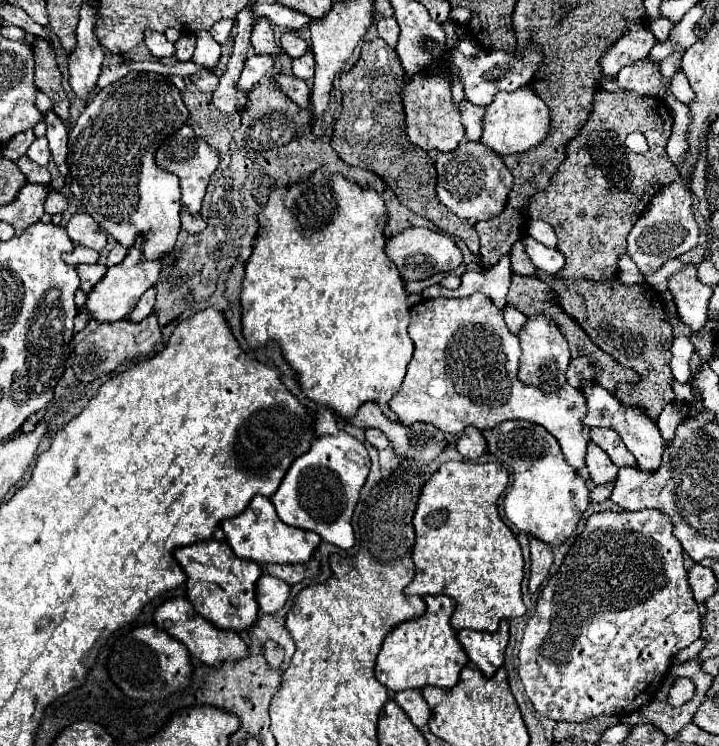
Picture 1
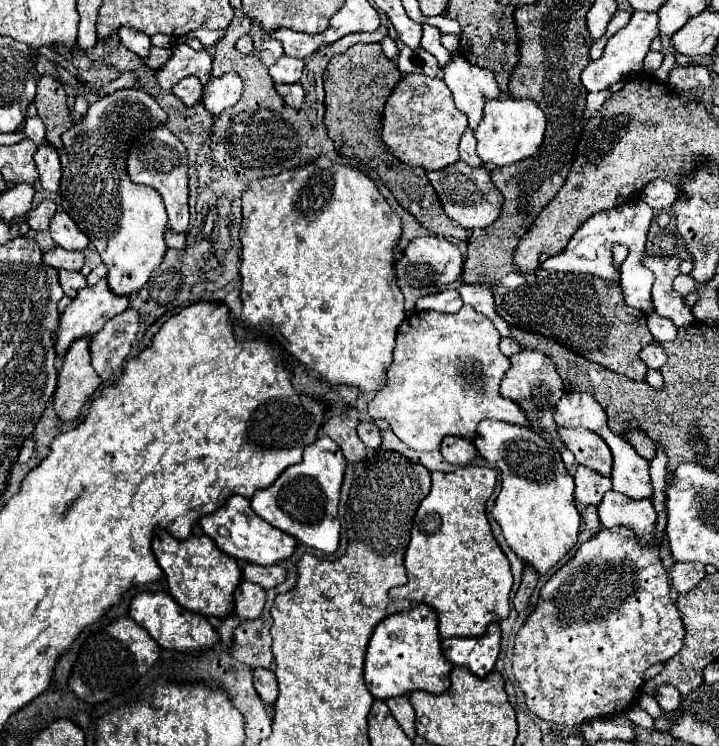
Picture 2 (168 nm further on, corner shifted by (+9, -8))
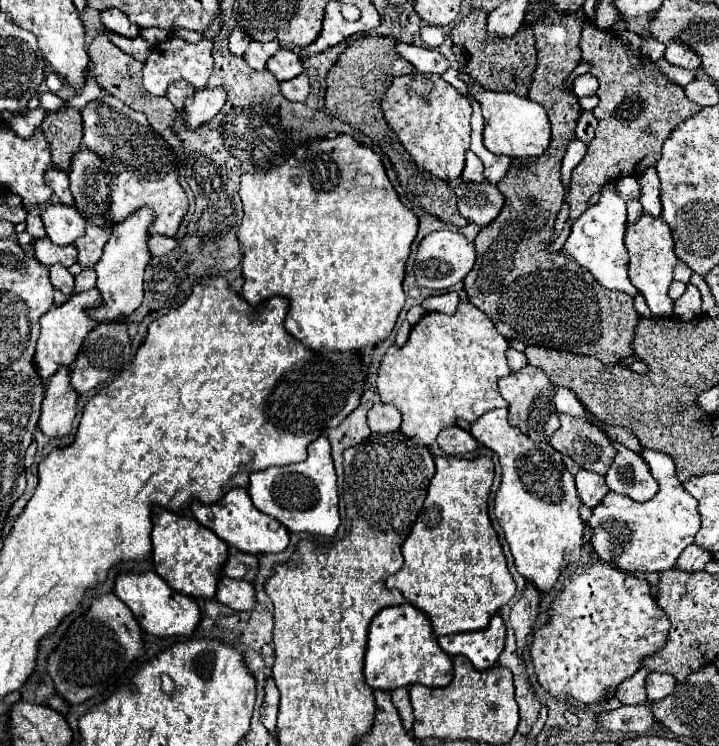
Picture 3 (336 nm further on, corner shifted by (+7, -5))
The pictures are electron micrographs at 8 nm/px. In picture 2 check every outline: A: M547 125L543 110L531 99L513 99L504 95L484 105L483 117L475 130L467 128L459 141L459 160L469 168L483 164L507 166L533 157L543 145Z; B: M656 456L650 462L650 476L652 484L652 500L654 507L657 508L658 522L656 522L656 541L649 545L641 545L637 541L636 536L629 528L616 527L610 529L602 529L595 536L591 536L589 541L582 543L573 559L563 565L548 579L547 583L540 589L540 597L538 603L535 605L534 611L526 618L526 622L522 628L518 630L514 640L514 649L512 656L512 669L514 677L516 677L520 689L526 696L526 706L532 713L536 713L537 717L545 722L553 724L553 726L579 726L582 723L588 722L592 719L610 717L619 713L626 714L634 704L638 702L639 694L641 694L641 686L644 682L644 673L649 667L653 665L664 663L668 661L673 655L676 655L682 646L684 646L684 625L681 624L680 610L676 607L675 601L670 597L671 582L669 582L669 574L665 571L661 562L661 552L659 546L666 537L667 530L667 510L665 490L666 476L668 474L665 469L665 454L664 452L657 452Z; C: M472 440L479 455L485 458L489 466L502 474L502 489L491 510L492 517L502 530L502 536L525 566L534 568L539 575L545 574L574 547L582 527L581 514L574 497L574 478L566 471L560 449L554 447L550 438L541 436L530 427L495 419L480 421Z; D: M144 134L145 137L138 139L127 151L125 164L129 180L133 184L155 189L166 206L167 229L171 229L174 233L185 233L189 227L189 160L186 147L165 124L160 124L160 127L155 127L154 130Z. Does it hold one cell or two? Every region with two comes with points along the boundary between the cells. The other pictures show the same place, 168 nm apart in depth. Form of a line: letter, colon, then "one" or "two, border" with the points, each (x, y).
A: two, border (474, 130), (476, 152), (482, 164)
B: one
C: one
D: one

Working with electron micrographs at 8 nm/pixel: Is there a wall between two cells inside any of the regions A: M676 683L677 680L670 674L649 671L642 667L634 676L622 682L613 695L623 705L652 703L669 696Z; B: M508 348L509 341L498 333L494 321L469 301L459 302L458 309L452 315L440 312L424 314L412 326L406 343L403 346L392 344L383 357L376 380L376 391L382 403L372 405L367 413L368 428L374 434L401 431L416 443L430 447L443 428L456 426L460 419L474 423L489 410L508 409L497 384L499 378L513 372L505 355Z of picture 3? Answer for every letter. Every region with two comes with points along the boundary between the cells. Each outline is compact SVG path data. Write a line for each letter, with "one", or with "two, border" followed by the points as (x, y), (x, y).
A: two, border (650, 671), (645, 677), (644, 682), (646, 698), (649, 702)
B: two, border (382, 403), (391, 404), (399, 412), (399, 430)

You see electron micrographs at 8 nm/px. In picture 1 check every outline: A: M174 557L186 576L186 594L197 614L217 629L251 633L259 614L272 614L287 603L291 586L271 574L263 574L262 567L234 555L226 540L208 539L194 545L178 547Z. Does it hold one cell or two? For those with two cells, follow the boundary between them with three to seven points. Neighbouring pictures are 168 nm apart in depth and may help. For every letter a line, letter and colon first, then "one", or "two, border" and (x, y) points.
A: two, border (263, 574), (256, 581), (254, 589), (259, 613)

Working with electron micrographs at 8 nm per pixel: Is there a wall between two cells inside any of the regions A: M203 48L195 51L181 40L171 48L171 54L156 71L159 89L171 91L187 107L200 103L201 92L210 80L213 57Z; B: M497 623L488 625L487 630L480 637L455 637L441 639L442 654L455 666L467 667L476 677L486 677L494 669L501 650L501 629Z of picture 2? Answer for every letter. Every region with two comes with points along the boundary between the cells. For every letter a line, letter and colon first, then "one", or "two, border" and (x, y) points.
A: two, border (203, 85), (193, 75), (184, 76), (171, 90)
B: one

